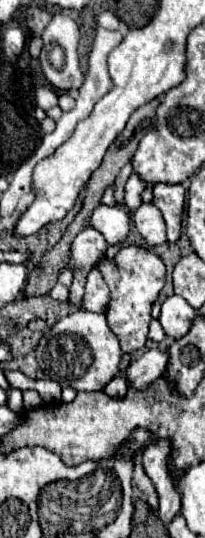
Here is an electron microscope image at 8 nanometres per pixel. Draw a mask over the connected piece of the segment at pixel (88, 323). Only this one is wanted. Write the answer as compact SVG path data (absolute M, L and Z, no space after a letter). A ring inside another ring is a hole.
M77 310L49 328L49 332L39 340L35 356L45 378L59 382L61 388L71 386L75 392L93 392L103 390L105 384L119 372L121 348L117 336L107 326L105 314Z

